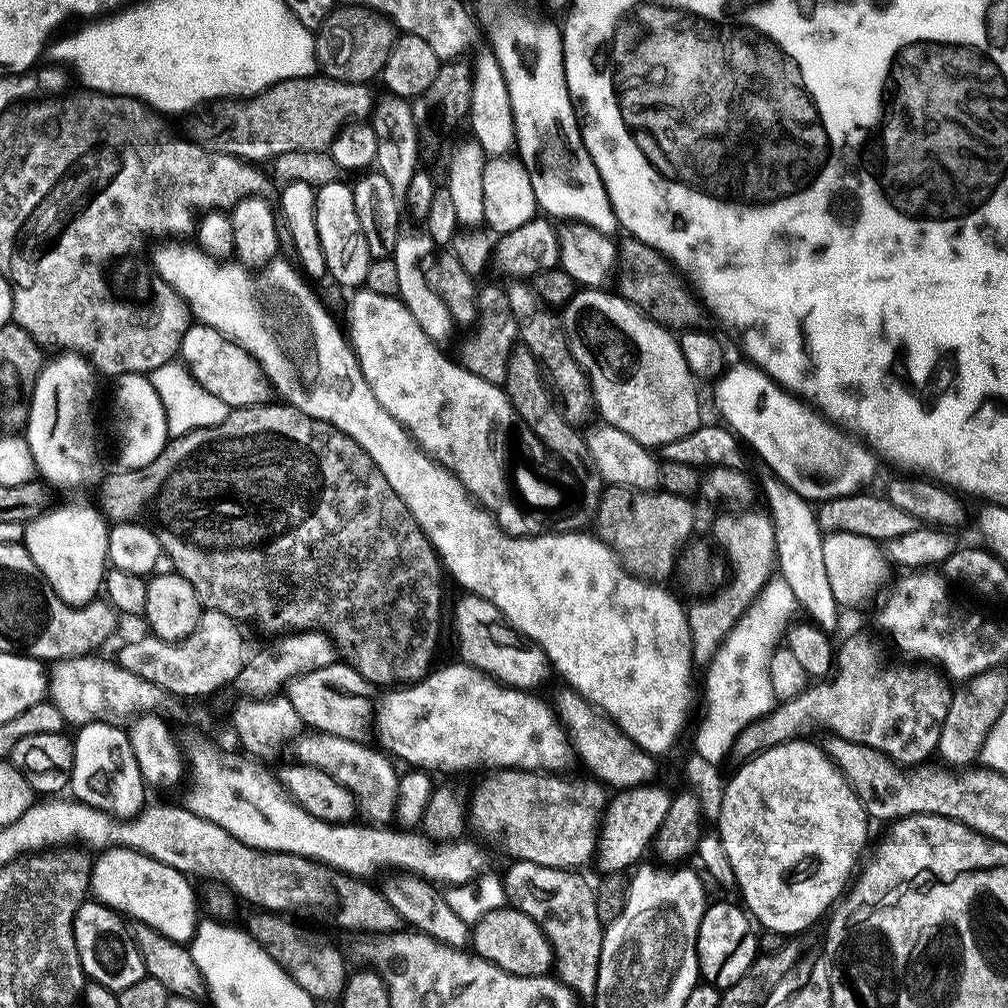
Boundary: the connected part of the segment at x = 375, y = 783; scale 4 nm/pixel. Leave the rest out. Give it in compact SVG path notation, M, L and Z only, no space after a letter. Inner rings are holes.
M312 730L307 734L309 736L301 735L301 740L296 744L296 752L300 755L297 756L299 763L322 770L336 782L342 782L357 800L359 811L363 815L365 812L372 819L369 821L386 822L395 815L401 773L396 772L397 765L379 747L371 748L368 742L347 740L319 730Z

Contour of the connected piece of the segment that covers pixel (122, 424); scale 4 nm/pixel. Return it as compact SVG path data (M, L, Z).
M135 372L115 377L116 397L112 400L112 412L116 415L116 452L120 455L119 467L124 470L144 468L168 443L168 423L164 407L147 375Z

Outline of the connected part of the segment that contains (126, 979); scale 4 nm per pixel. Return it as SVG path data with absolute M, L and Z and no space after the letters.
M85 902L78 910L72 927L85 977L89 981L97 980L92 982L112 994L126 990L126 986L134 986L134 982L146 975L136 937L124 923L126 920L121 913L113 912L99 902Z

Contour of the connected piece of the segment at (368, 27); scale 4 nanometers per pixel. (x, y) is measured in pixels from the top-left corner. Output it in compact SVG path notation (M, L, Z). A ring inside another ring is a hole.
M352 2L343 8L337 6L326 18L326 22L318 30L316 36L316 54L323 75L329 80L341 80L347 84L368 84L379 77L386 66L386 58L390 58L390 50L396 45L398 29L383 12L372 8L364 8L359 2Z

